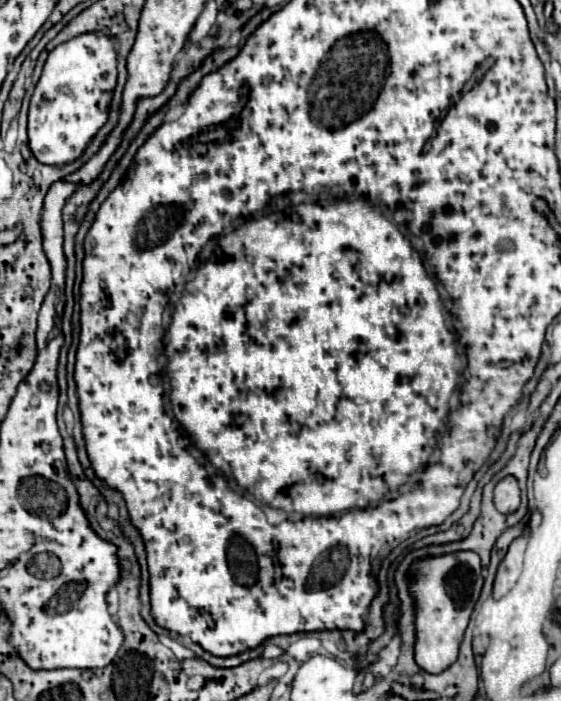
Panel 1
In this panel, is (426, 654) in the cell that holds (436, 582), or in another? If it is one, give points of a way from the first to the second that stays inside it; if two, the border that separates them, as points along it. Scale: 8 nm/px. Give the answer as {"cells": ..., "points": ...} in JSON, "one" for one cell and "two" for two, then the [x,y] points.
{"cells":"one","points":[[429,632]]}

